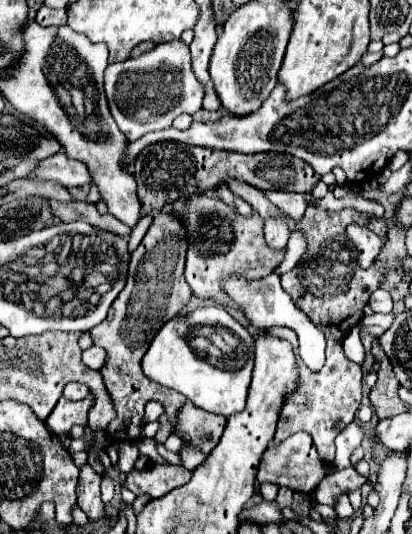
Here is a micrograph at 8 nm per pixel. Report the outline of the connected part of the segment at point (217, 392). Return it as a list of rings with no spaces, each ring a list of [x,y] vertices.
[[[181,316],[181,318],[173,318],[169,320],[153,338],[149,350],[145,352],[143,360],[141,360],[141,368],[143,374],[161,384],[167,386],[171,390],[181,392],[183,396],[187,396],[197,408],[203,408],[207,412],[213,414],[221,414],[225,418],[229,418],[235,412],[241,412],[245,408],[245,400],[247,400],[247,390],[249,390],[249,382],[251,382],[251,370],[253,370],[253,348],[251,354],[241,356],[235,364],[235,370],[221,370],[215,368],[211,364],[207,364],[205,360],[201,360],[199,356],[195,356],[195,352],[189,348],[187,344],[187,334],[191,328],[191,320],[189,316]]]

